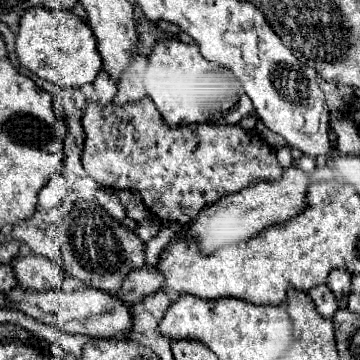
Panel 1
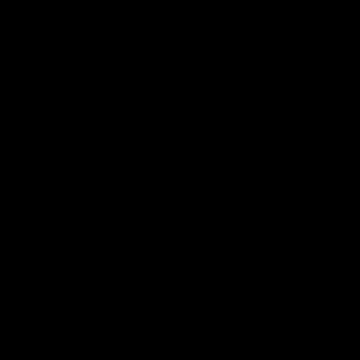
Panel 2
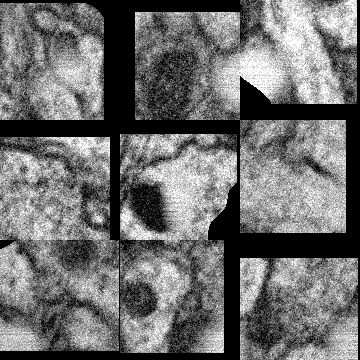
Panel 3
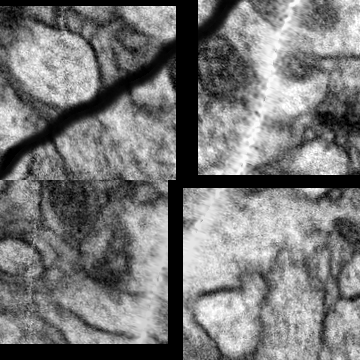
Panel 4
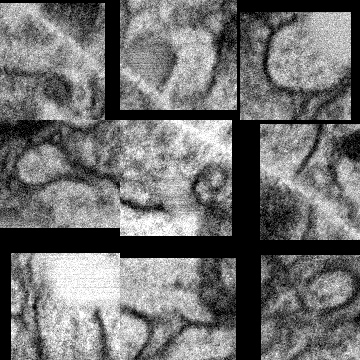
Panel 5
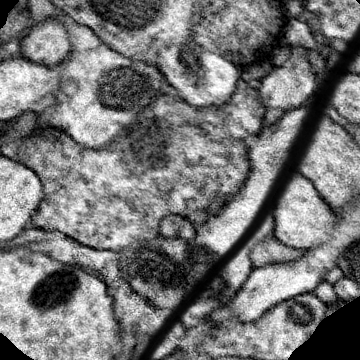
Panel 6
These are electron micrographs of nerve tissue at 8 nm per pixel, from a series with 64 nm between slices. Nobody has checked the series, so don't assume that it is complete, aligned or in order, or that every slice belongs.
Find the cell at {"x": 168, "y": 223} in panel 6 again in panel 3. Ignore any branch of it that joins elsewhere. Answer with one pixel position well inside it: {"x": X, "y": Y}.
{"x": 93, "y": 204}

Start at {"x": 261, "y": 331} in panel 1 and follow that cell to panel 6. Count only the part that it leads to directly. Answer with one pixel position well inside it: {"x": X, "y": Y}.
{"x": 303, "y": 219}

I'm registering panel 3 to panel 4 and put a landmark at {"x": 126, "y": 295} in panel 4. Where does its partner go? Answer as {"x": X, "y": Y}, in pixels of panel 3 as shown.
{"x": 31, "y": 102}

